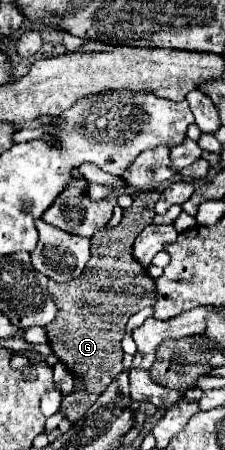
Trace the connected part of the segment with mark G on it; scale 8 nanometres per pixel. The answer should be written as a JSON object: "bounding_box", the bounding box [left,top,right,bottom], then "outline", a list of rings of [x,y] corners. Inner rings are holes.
{"bounding_box":[45,192,159,422],"outline":[[[159,192],[137,194],[133,204],[123,210],[121,224],[115,228],[107,228],[103,234],[97,236],[97,240],[91,240],[91,260],[87,262],[81,278],[67,284],[49,282],[49,294],[59,312],[55,316],[55,322],[45,326],[47,340],[59,362],[63,362],[73,376],[85,382],[83,388],[73,390],[61,402],[59,410],[69,422],[77,422],[95,402],[85,400],[85,396],[99,396],[112,379],[123,371],[121,338],[125,336],[125,324],[129,316],[145,306],[155,304],[153,278],[149,278],[147,270],[133,258],[133,242],[137,234],[153,222],[151,210],[157,200]]]}

